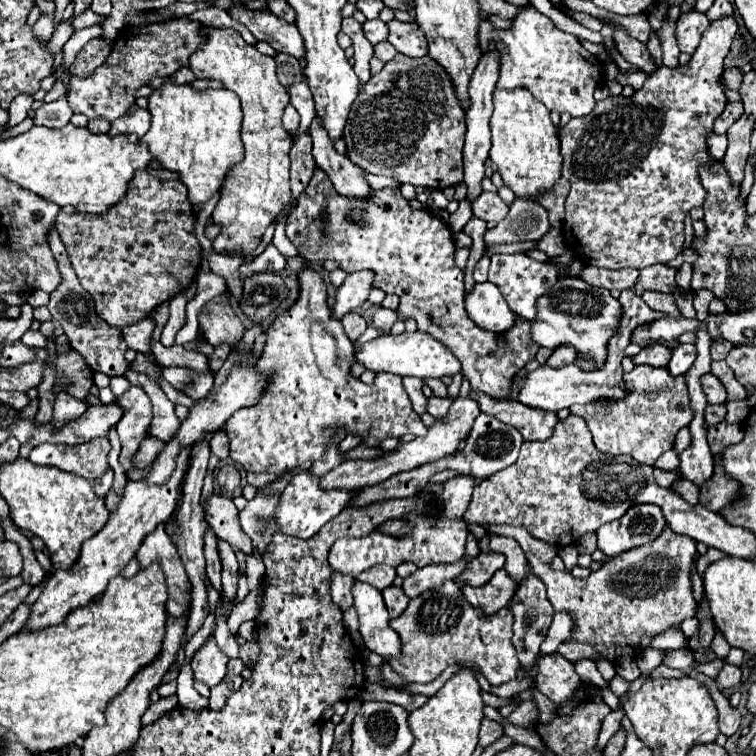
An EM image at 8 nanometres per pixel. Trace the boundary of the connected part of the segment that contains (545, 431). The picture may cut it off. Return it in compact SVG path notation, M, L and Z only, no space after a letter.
M469 393L473 397L481 411L487 415L497 417L499 421L513 425L521 431L525 441L545 441L553 435L555 425L559 423L557 413L549 413L543 409L531 409L527 405L521 405L517 399L511 401L493 401L491 397L479 395L479 393Z

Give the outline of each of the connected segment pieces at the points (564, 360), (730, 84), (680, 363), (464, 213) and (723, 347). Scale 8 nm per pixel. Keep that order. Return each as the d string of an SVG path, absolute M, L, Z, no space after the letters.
M565 347L565 349L555 349L553 355L547 359L547 365L557 369L557 367L569 365L569 363L573 363L573 361L575 361L575 353L573 353L573 349Z
M729 67L723 71L723 81L725 81L725 91L739 91L743 73L739 67Z
M677 343L673 349L671 349L671 361L667 365L669 373L671 375L683 375L689 365L695 361L697 357L697 351L695 351L695 345L685 345L685 343Z
M465 197L459 201L459 209L449 217L449 227L453 229L453 233L459 233L463 229L463 225L473 217L471 213L471 201Z
M713 341L711 345L711 357L713 359L725 359L725 355L731 351L733 345L729 345L727 341Z

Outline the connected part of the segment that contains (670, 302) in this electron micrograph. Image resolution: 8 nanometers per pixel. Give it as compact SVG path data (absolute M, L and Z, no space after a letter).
M645 291L641 297L643 297L643 301L645 301L651 309L661 311L661 313L671 313L671 315L674 315L678 319L681 317L681 313L677 311L677 305L675 305L673 295L669 295L669 293L659 293L659 291Z

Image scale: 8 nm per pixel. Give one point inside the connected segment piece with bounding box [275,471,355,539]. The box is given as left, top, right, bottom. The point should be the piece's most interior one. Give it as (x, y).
(303, 508)

